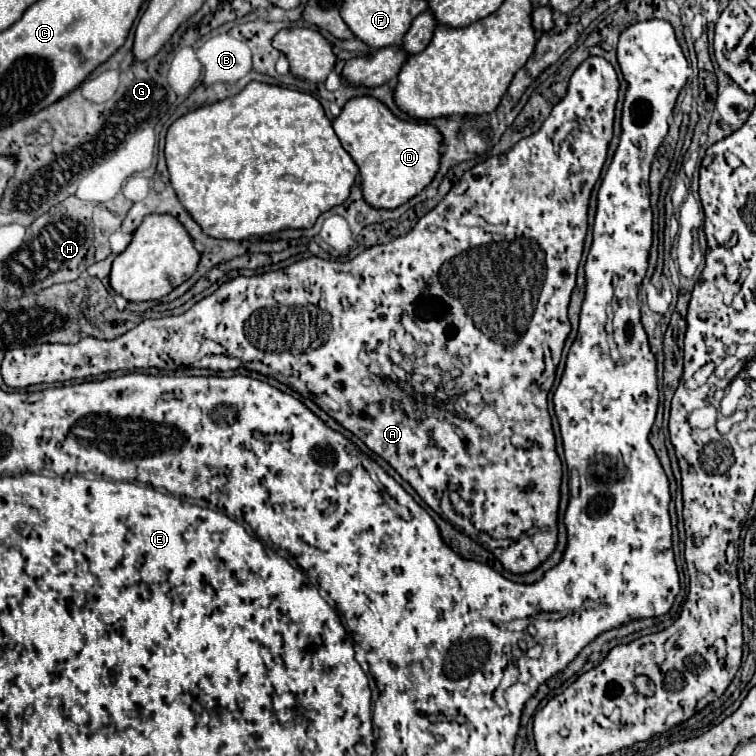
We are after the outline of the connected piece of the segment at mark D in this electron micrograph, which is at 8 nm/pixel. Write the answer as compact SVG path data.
M371 96L351 98L333 120L333 130L353 158L361 176L361 192L371 208L393 210L417 196L439 170L439 130L431 124L401 120Z

